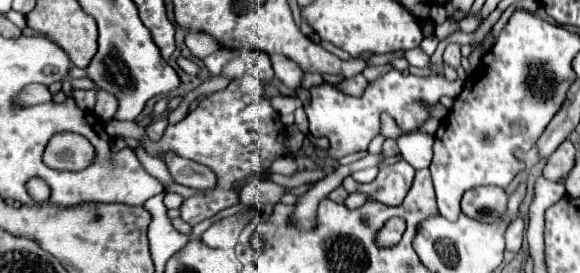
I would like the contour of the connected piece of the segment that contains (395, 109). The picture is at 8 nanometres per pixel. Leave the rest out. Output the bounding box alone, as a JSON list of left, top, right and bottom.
[304,69,462,160]

